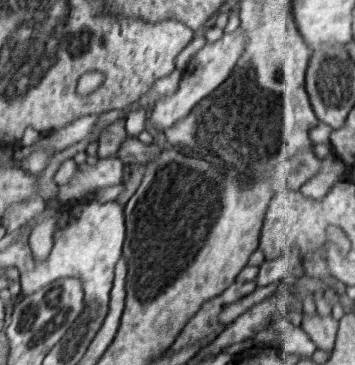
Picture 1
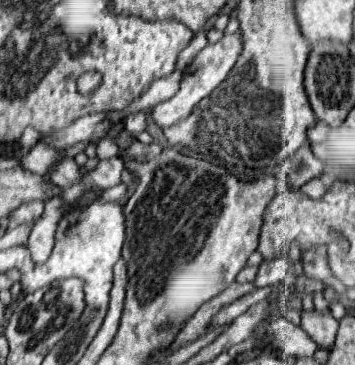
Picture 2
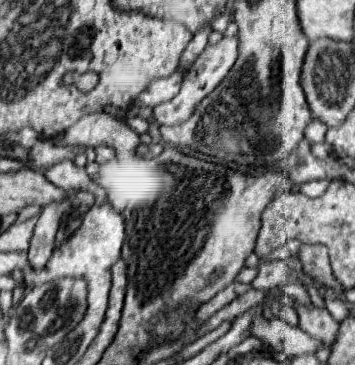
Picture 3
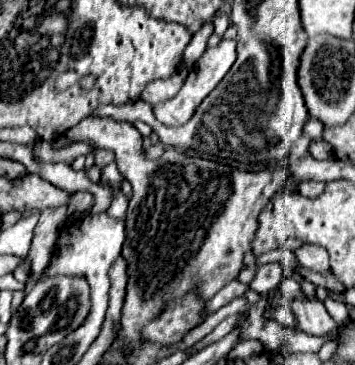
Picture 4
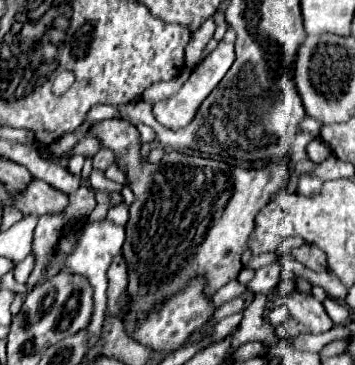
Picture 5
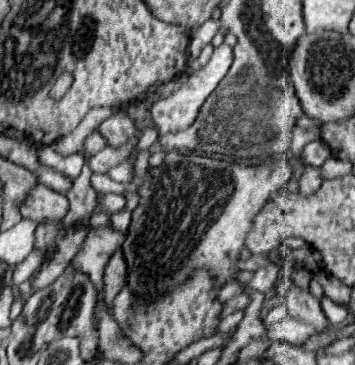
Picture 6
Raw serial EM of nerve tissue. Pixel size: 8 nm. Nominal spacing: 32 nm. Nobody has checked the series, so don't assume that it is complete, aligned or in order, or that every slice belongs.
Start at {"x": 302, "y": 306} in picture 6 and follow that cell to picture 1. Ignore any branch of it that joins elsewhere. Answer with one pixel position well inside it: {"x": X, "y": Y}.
{"x": 323, "y": 330}

